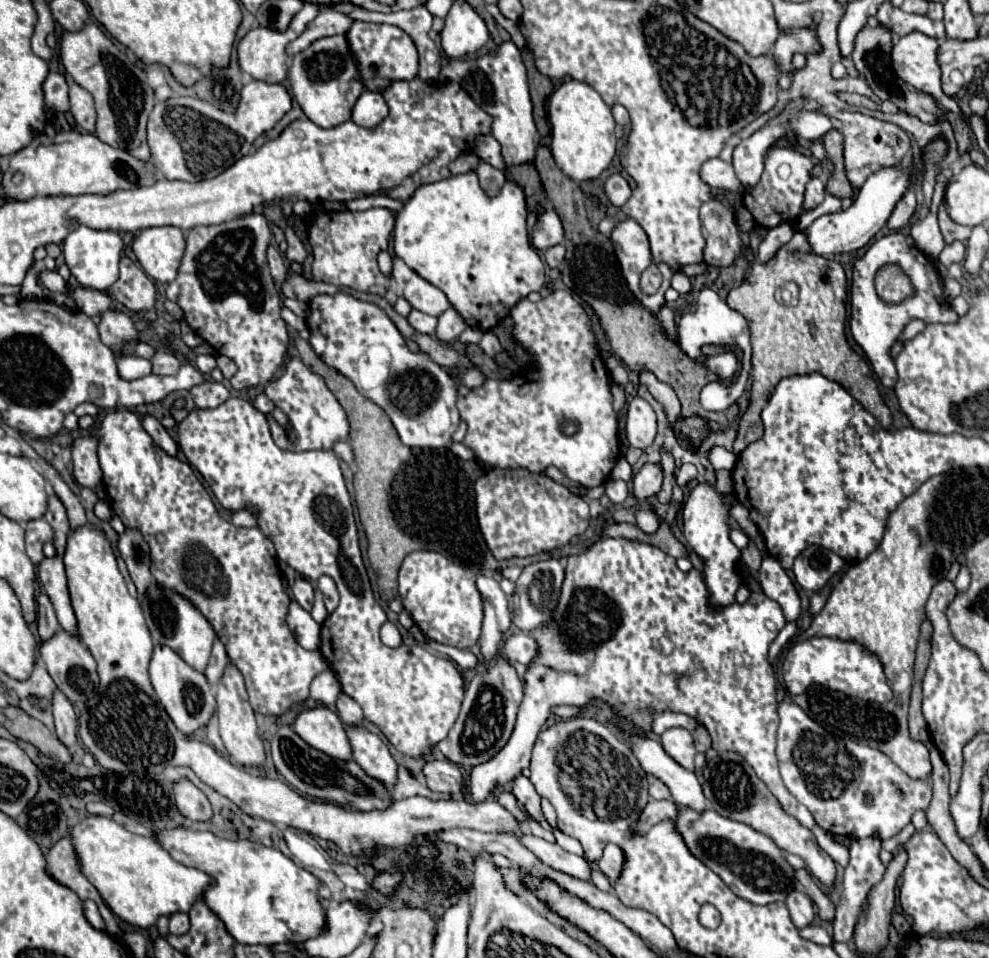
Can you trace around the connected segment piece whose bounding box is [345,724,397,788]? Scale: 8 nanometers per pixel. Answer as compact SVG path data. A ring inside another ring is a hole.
M345 724L345 732L353 750L353 760L373 778L381 780L387 788L395 784L397 764L389 754L383 740L369 732L363 724Z

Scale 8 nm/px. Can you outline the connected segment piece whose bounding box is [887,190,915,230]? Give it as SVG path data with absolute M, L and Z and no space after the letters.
M909 190L901 198L901 202L895 206L895 210L893 210L893 214L891 214L889 222L887 222L887 228L889 230L901 230L901 228L905 228L911 222L913 212L915 212L915 194L913 194L913 190Z

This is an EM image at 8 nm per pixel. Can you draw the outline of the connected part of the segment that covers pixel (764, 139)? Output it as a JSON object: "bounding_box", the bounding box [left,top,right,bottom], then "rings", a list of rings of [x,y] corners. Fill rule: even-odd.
{"bounding_box":[733,120,787,188],"rings":[[[775,120],[773,124],[767,124],[765,128],[751,134],[747,140],[741,140],[739,146],[735,146],[733,168],[735,168],[735,174],[739,176],[743,186],[751,188],[753,184],[757,184],[757,180],[765,168],[767,150],[785,132],[787,132],[785,120]]]}

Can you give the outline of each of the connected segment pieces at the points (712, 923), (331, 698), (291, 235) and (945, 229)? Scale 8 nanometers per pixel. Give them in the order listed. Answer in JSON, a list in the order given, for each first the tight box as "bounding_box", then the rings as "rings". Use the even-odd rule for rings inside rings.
[{"bounding_box":[698,904,721,928],"rings":[[[705,904],[702,906],[698,919],[706,928],[717,928],[717,926],[719,926],[719,922],[721,922],[721,916],[719,916],[717,908],[711,904]]]},{"bounding_box":[311,670,341,706],"rings":[[[331,670],[321,672],[311,682],[311,698],[325,706],[333,706],[339,692],[341,692],[341,684],[337,684],[337,676],[333,676]]]},{"bounding_box":[285,226,307,264],"rings":[[[285,226],[285,238],[287,238],[287,244],[289,244],[289,248],[287,248],[287,252],[285,252],[285,258],[287,258],[289,262],[299,262],[299,264],[303,264],[305,258],[307,258],[307,250],[305,250],[301,238],[299,238],[299,236],[295,234],[295,230],[289,228],[289,226]]]},{"bounding_box":[939,208,971,244],"rings":[[[945,208],[939,210],[939,228],[941,228],[941,234],[943,234],[943,238],[945,238],[947,244],[951,244],[955,240],[967,240],[969,234],[971,234],[971,228],[953,222],[949,218],[949,214],[945,212]]]}]

